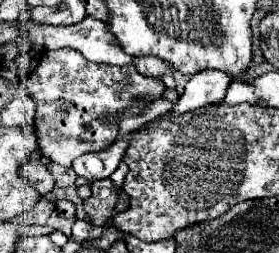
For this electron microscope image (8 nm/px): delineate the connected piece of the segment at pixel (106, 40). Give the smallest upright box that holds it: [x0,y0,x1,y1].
[25,17,133,65]

